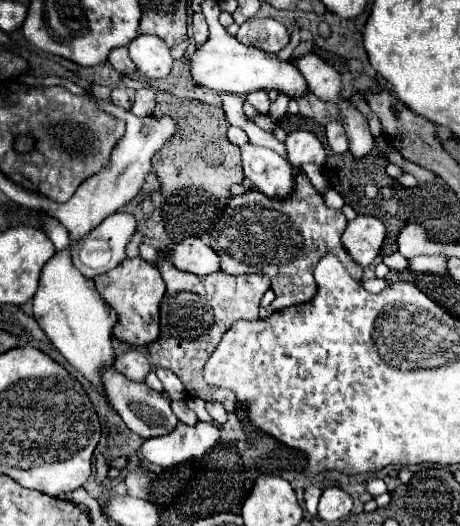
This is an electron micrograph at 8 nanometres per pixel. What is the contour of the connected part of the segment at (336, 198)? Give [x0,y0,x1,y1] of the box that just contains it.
[322,189,344,209]

